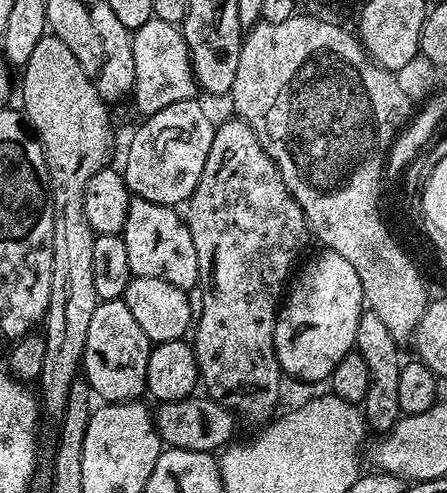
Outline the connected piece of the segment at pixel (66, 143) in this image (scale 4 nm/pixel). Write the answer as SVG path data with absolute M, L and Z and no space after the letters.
M53 34L42 36L40 42L36 42L36 46L33 48L25 68L21 69L20 96L21 92L21 111L24 113L24 119L27 125L29 125L34 135L42 143L44 158L46 159L46 172L50 175L50 201L52 202L52 210L54 211L54 225L52 226L52 294L48 298L48 310L46 311L44 321L44 335L46 338L44 366L40 370L36 384L37 387L42 387L42 392L40 391L41 407L45 411L47 408L54 415L54 418L58 418L61 417L62 411L66 409L68 394L72 390L74 381L79 379L82 355L84 354L84 342L88 342L88 326L92 323L92 314L96 314L96 306L100 303L96 294L96 286L92 283L92 246L94 245L96 233L92 230L92 226L88 226L88 218L84 214L84 186L88 186L88 178L92 178L92 174L96 174L101 168L105 168L111 163L110 155L114 152L114 128L110 125L111 109L108 107L106 101L100 98L100 94L96 94L96 86L92 86L88 74L84 74L84 66L80 66L80 62L76 62L76 54L72 54L72 50L68 50L68 46L64 46L64 42L60 42L60 38L56 38Z

